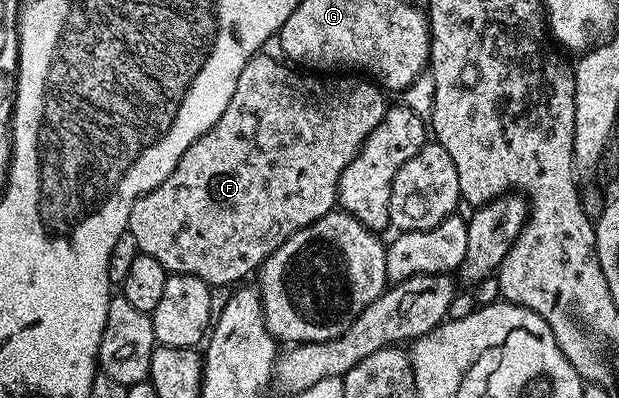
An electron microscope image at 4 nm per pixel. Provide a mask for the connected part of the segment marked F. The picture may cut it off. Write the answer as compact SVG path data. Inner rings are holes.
M267 54L252 56L250 62L246 62L246 66L242 66L242 74L238 74L238 86L234 86L234 98L230 98L230 106L226 106L222 118L218 118L218 122L214 122L214 126L209 132L199 136L188 147L186 154L182 154L178 166L157 188L145 192L134 202L134 206L130 210L127 232L134 234L134 242L138 242L140 252L150 258L158 258L158 262L162 262L162 266L168 273L197 276L210 286L217 286L216 284L239 285L243 281L240 279L250 275L251 272L253 275L264 263L265 258L274 250L278 250L278 246L282 246L282 242L286 242L295 232L310 226L315 220L322 218L337 207L340 179L346 166L350 166L352 159L360 152L364 139L374 130L374 126L378 126L378 122L382 122L386 111L385 93L371 79L361 78L356 74L301 74L299 71L296 73L291 70L296 71L289 67L283 59L275 56Z

